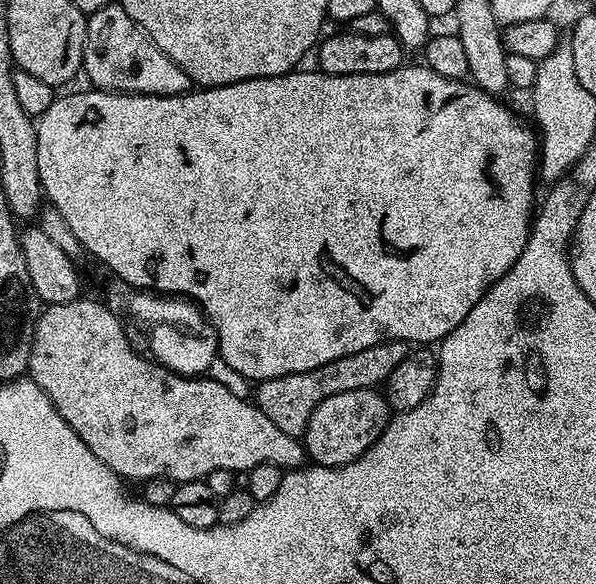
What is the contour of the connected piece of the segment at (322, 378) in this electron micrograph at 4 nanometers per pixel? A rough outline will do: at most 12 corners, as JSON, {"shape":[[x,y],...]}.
{"shape":[[382,342],[254,387],[281,432],[302,439],[337,392],[382,387],[409,353]]}

